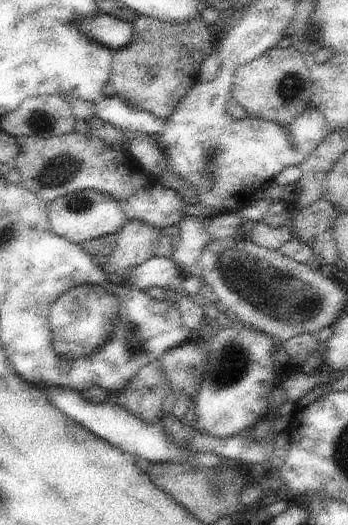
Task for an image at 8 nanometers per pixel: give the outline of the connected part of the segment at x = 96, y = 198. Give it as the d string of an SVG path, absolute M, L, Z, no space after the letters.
M93 189L76 191L55 200L49 208L50 228L59 237L82 245L107 234L118 234L130 220L121 210L119 202L109 194Z

